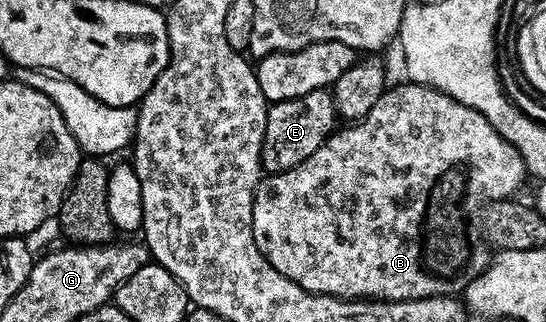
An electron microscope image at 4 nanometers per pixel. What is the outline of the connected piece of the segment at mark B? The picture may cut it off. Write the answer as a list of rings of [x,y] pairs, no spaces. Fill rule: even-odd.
[[[403,83],[404,85],[396,85],[385,88],[384,93],[378,99],[378,103],[374,103],[374,107],[370,107],[368,114],[361,121],[349,124],[348,129],[343,127],[337,128],[328,140],[322,143],[322,147],[318,147],[318,151],[314,151],[314,155],[310,155],[310,159],[306,159],[298,167],[290,167],[290,171],[282,171],[281,173],[269,173],[261,176],[256,194],[254,195],[254,207],[252,208],[252,230],[254,231],[254,243],[258,243],[258,251],[262,251],[262,255],[273,265],[282,275],[286,275],[286,279],[290,279],[294,283],[298,283],[298,287],[302,287],[311,293],[321,293],[322,295],[330,295],[331,297],[347,297],[349,299],[371,299],[373,301],[409,301],[410,299],[426,299],[427,297],[451,297],[460,295],[471,285],[472,280],[478,275],[482,275],[488,270],[490,264],[490,249],[484,240],[484,230],[482,228],[482,214],[491,201],[506,201],[513,196],[512,193],[526,178],[526,170],[524,161],[518,155],[518,151],[510,143],[506,143],[506,139],[502,139],[502,135],[498,135],[498,131],[494,131],[494,127],[490,127],[490,123],[478,111],[474,111],[470,107],[466,107],[462,103],[458,103],[450,95],[446,95],[437,89],[431,89],[429,85],[417,85],[415,83]]]

